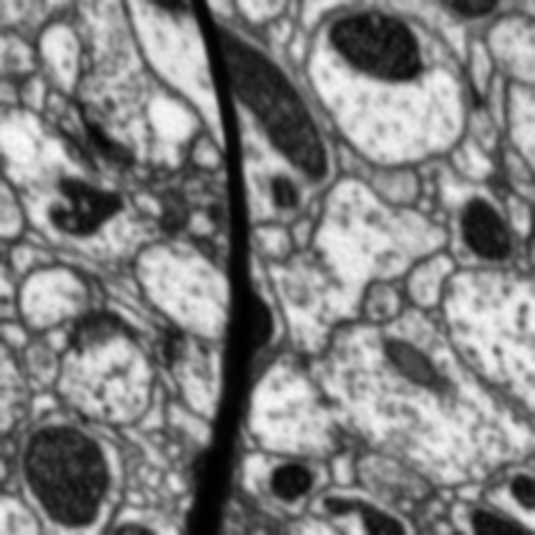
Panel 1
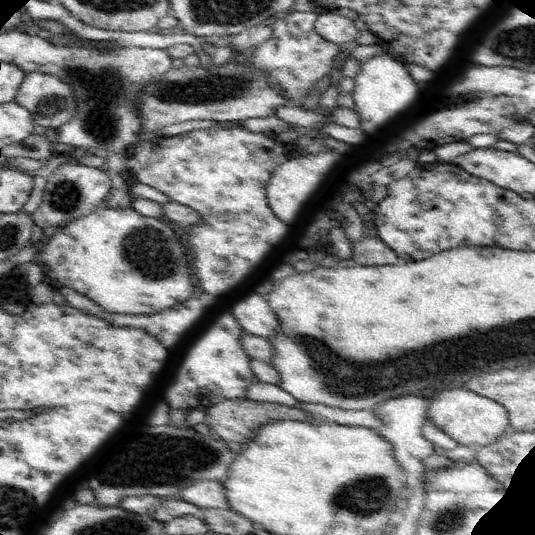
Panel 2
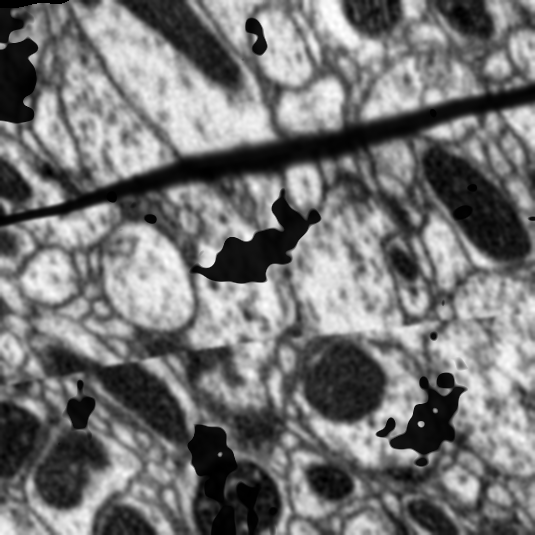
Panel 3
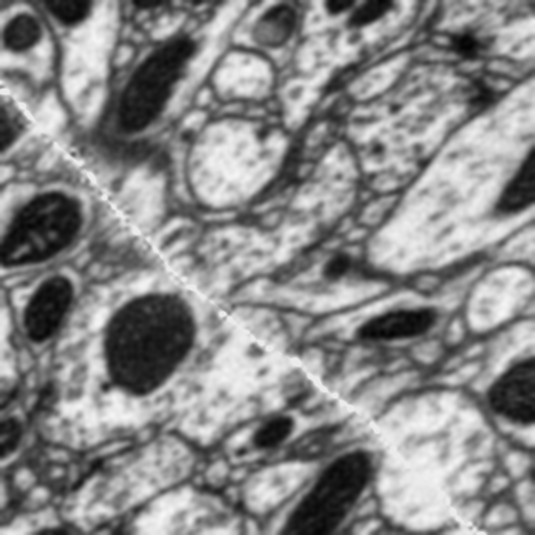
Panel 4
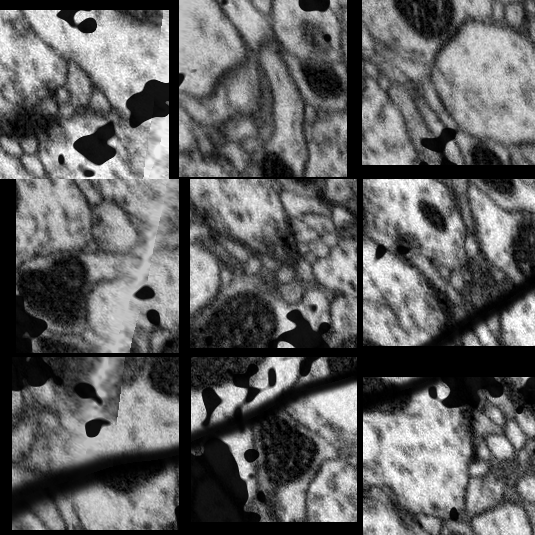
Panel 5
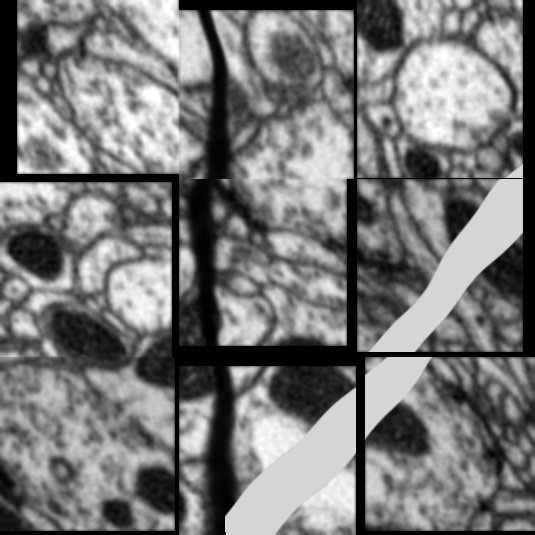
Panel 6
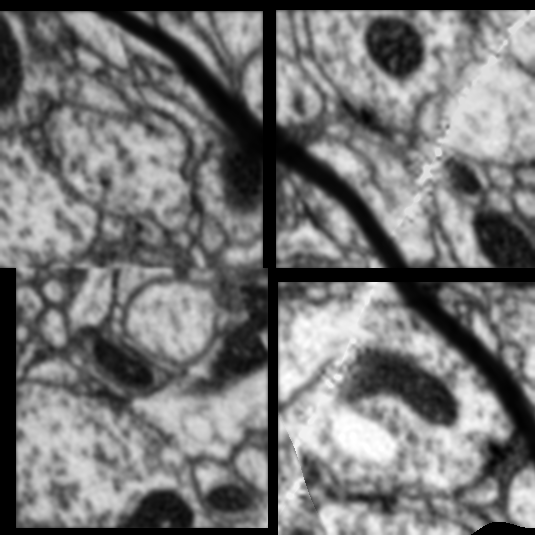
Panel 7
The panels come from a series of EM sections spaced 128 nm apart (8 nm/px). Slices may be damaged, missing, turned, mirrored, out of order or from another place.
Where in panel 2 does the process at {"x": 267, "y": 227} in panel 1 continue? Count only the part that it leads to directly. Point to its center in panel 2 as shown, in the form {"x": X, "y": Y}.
{"x": 254, "y": 318}

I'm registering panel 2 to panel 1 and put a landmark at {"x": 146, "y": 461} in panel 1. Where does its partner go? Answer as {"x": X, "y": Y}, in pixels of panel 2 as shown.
{"x": 207, "y": 45}

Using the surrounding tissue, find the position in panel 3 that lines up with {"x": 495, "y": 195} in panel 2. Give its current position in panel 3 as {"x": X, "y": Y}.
{"x": 71, "y": 102}

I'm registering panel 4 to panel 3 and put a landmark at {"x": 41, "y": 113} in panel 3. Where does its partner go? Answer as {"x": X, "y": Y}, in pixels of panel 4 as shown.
{"x": 436, "y": 49}

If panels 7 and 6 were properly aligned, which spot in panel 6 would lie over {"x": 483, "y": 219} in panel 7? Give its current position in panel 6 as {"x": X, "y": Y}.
{"x": 443, "y": 194}

